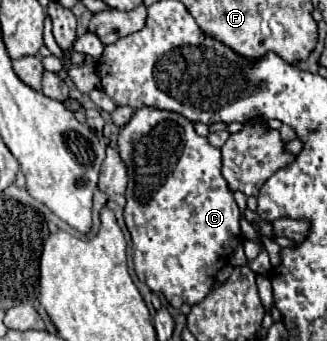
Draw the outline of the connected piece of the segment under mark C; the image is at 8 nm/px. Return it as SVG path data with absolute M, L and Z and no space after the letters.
M143 106L139 108L133 118L121 128L119 132L119 140L117 140L117 148L119 154L123 158L123 162L127 164L129 170L129 186L127 186L127 206L125 206L125 224L131 232L131 240L133 240L133 268L139 280L143 280L155 294L163 294L167 298L167 302L173 308L179 308L181 304L199 304L211 290L211 286L215 284L215 276L219 272L219 268L223 268L229 260L229 256L233 254L233 250L241 244L243 234L241 234L241 226L239 226L239 208L237 202L233 198L233 192L227 188L227 182L221 176L221 150L211 146L209 140L205 136L199 136L195 132L195 126L191 120L187 120L185 116L171 112L171 110L159 110L159 108L151 108L151 106Z

